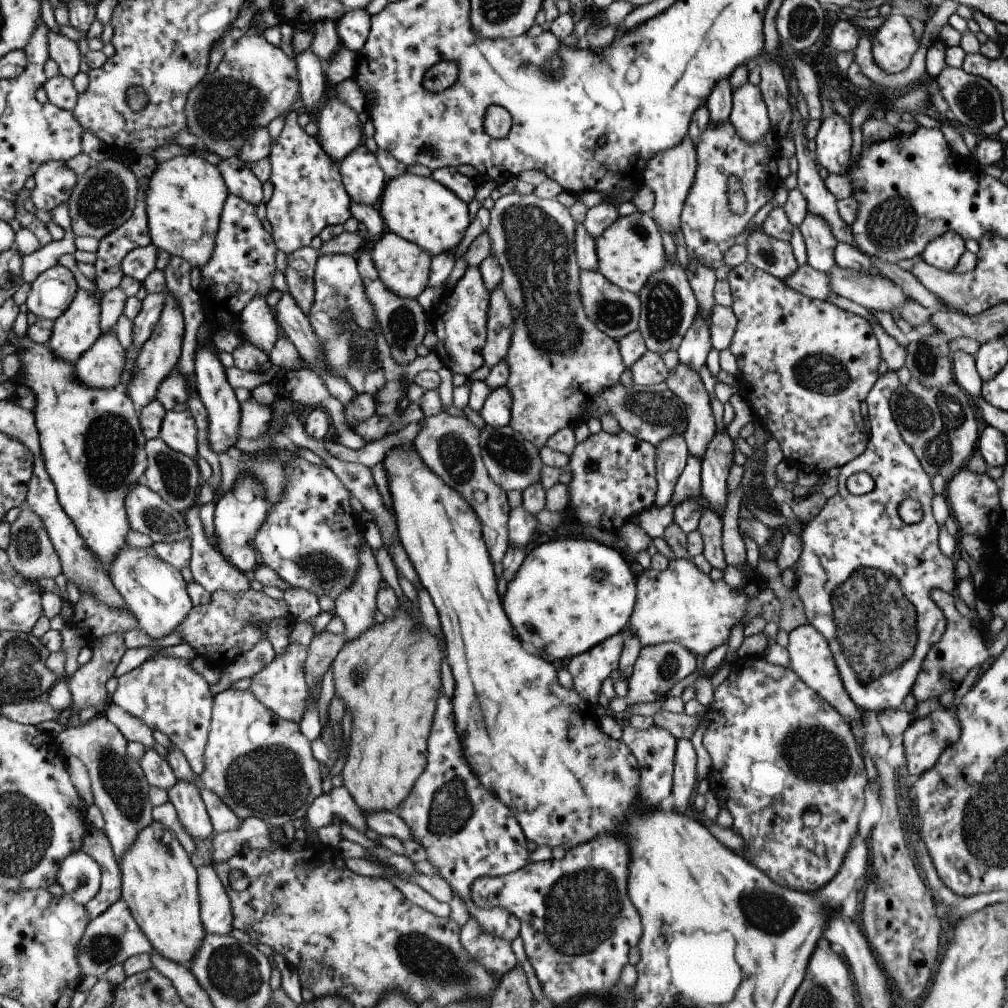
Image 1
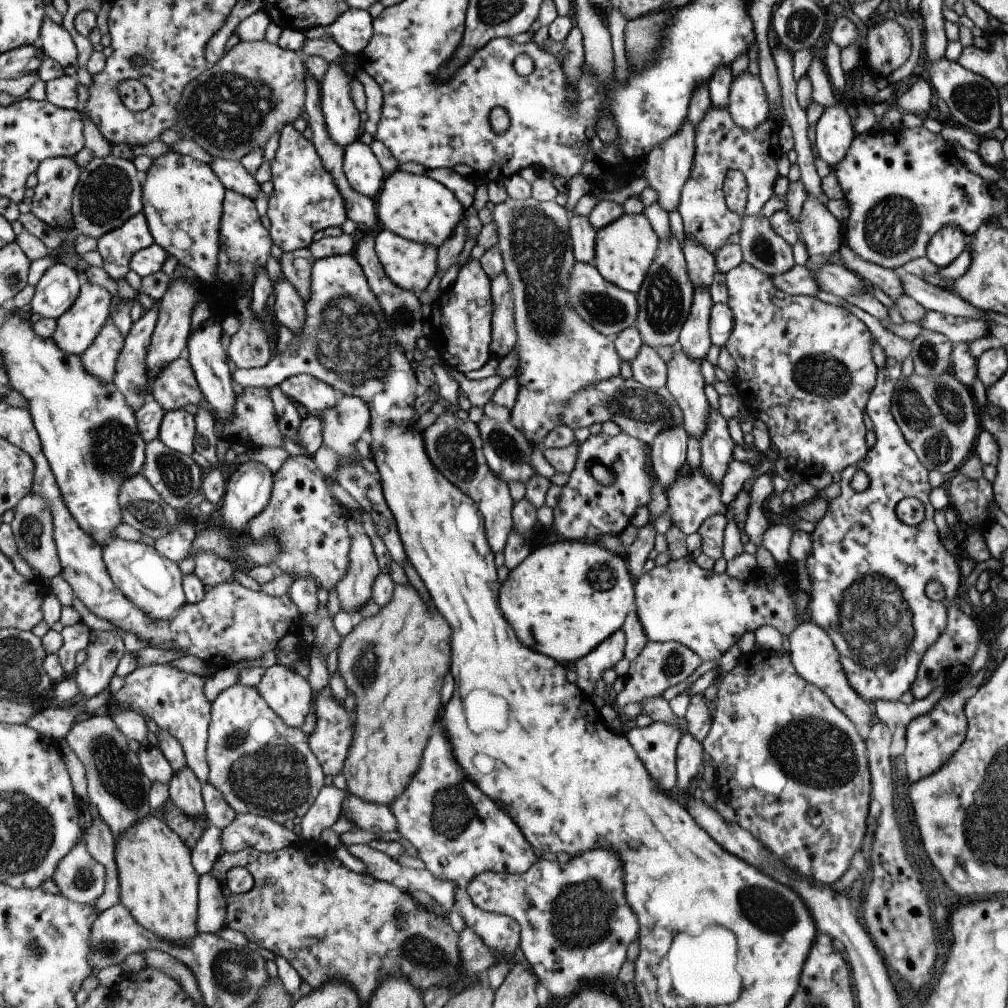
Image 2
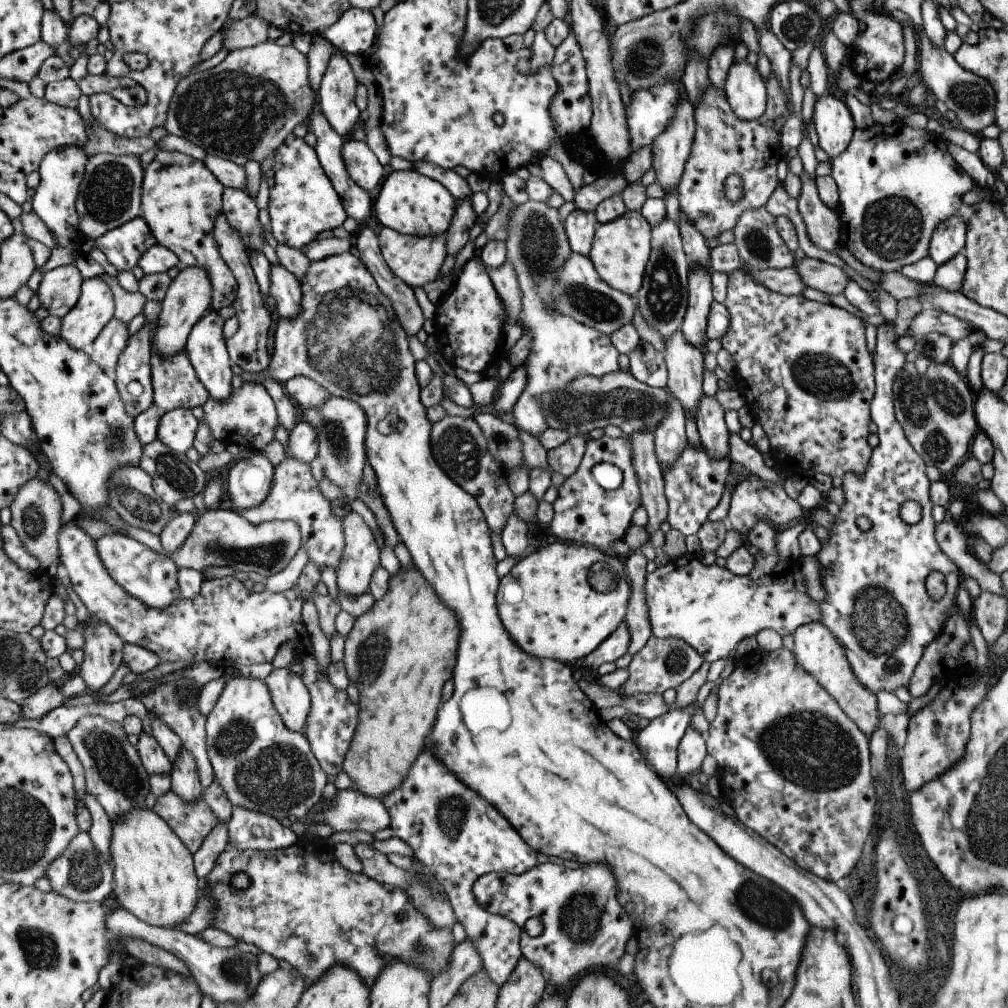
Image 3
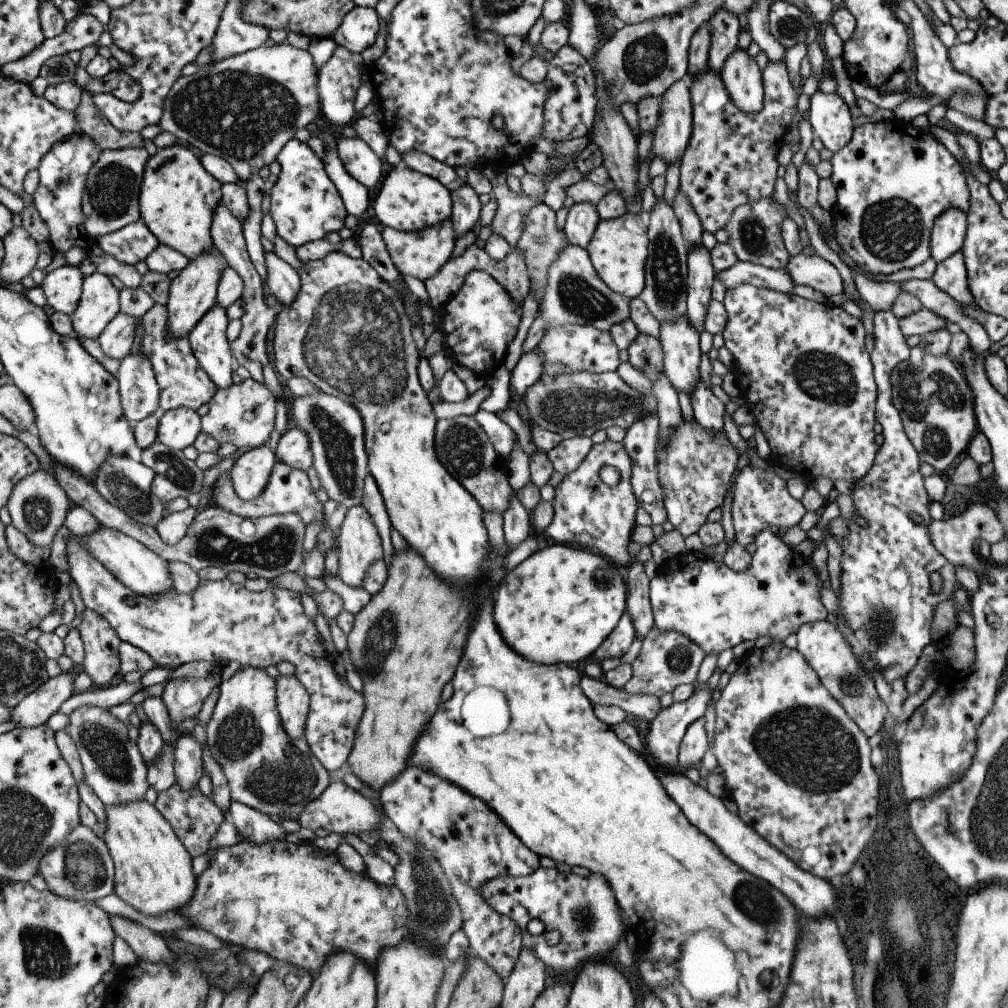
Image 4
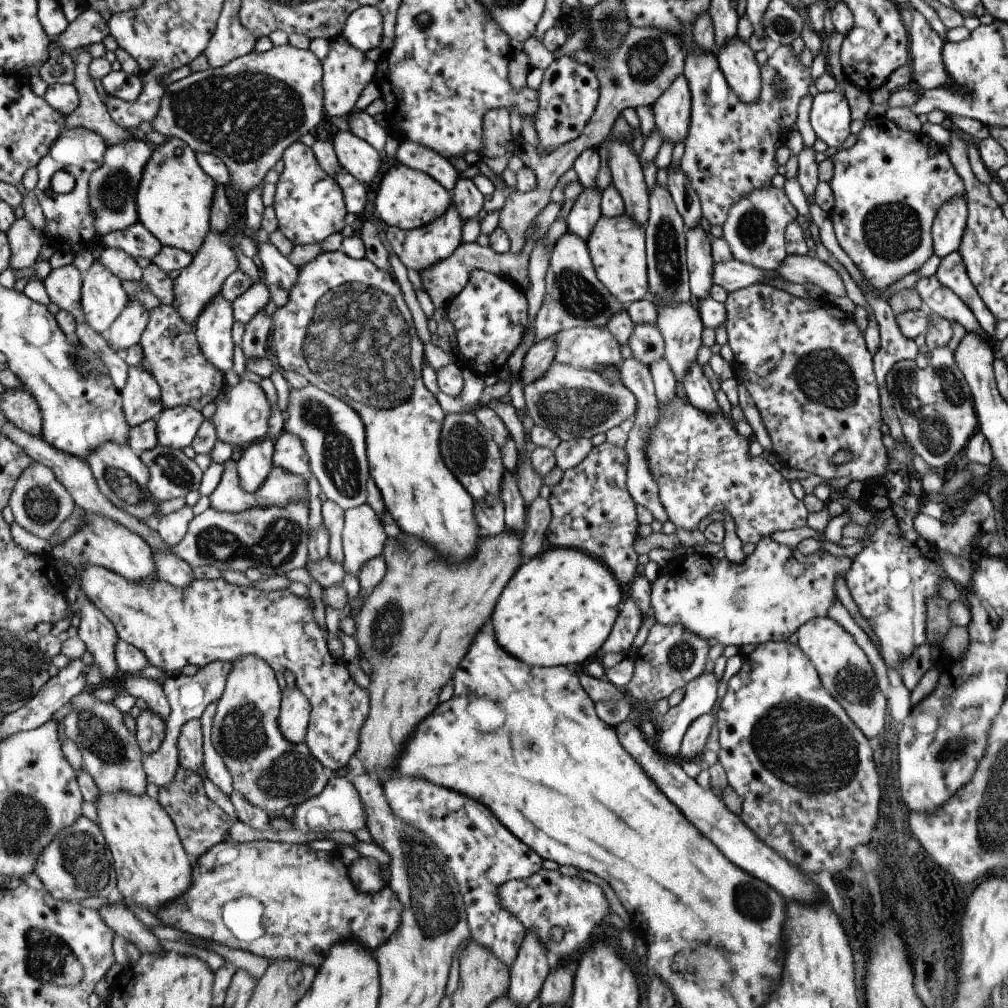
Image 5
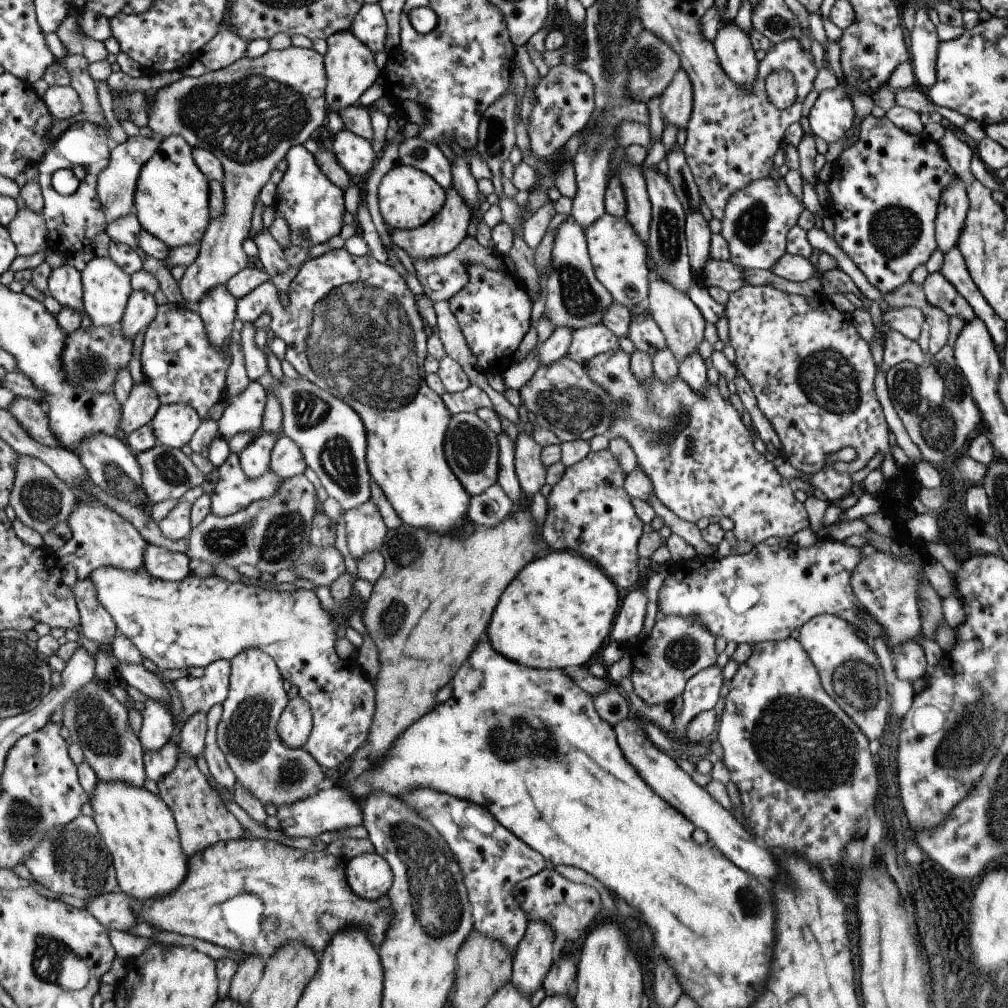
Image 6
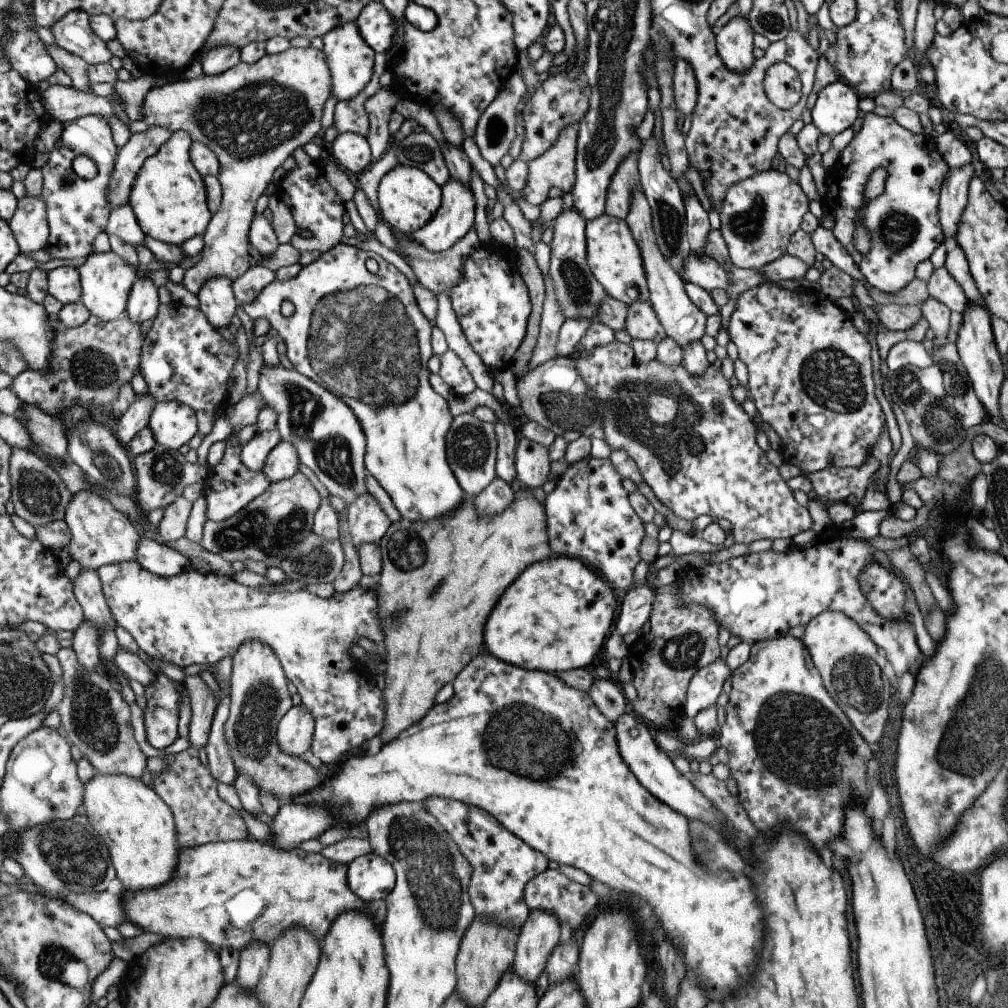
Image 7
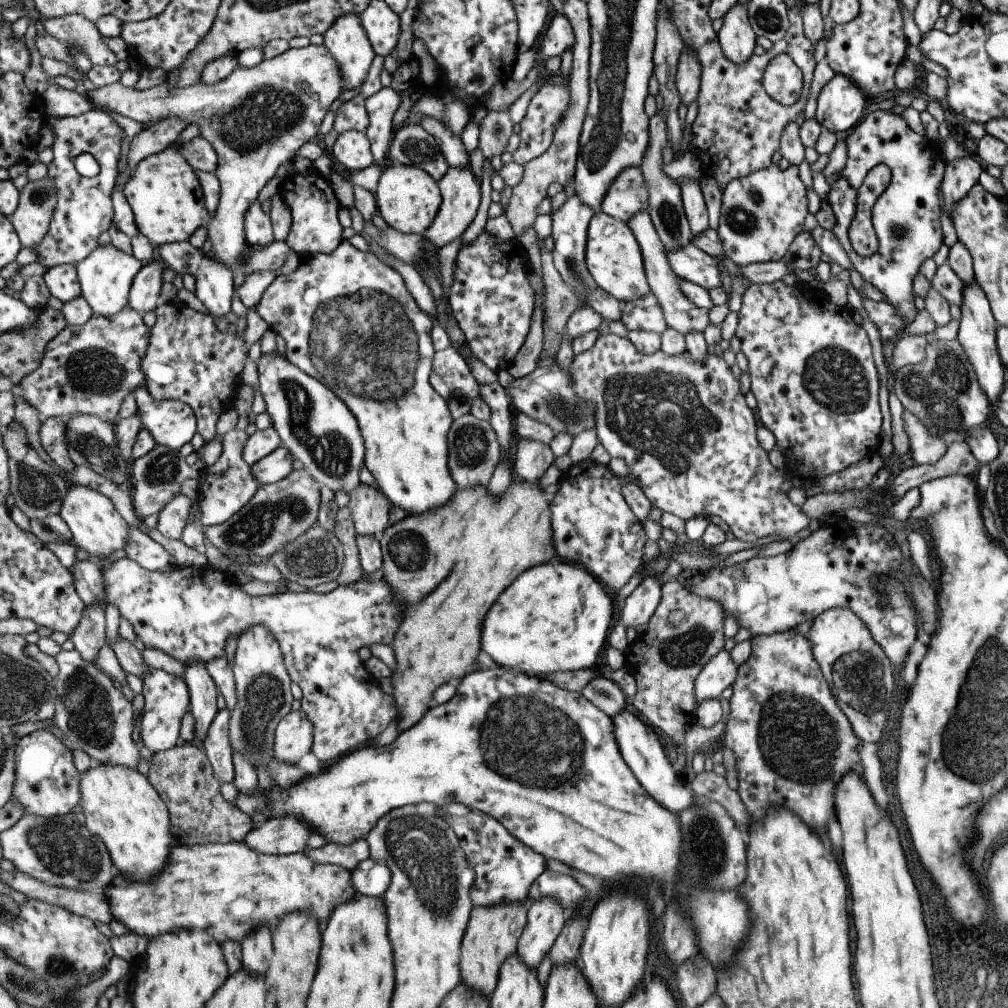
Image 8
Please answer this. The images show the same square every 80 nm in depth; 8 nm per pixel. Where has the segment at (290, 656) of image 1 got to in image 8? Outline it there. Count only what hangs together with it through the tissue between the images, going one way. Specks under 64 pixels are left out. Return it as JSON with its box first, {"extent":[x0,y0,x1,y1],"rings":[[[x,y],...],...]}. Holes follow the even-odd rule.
{"extent":[272,711,312,764],"rings":[[[289,711],[274,730],[272,757],[280,763],[299,764],[303,754],[309,754],[312,743],[311,721],[301,711]]]}

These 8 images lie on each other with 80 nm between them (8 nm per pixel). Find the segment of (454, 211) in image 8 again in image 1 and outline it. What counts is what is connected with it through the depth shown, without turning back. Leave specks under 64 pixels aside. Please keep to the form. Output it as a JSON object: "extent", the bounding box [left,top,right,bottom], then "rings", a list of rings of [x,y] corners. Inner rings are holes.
{"extent":[368,230,430,299],"rings":[[[385,230],[379,238],[369,243],[368,249],[381,282],[394,295],[415,299],[428,286],[430,262],[428,252],[422,251],[416,244]]]}

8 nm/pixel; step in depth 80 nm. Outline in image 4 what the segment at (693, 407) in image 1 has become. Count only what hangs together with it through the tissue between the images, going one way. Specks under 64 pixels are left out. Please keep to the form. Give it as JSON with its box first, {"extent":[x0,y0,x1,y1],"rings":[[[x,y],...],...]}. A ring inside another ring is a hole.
{"extent":[659,313,699,394],"rings":[[[683,313],[678,319],[662,322],[659,327],[662,346],[662,372],[666,374],[671,386],[677,391],[688,394],[699,380],[699,333]]]}

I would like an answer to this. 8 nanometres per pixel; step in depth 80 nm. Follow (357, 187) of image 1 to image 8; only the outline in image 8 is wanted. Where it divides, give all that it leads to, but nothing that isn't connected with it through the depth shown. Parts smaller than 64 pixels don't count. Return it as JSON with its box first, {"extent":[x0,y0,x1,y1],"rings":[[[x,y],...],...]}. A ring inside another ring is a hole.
{"extent":[331,130,373,174],"rings":[[[352,130],[338,134],[331,152],[333,161],[347,174],[373,164],[370,144],[364,131]]]}

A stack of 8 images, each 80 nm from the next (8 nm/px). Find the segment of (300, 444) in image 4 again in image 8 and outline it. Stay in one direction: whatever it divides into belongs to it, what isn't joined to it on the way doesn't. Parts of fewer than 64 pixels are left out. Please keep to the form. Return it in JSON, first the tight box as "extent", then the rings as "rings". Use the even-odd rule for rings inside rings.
{"extent":[250,446,293,485],"rings":[[[279,446],[250,466],[251,476],[259,485],[277,482],[291,472],[293,459],[285,447]]]}

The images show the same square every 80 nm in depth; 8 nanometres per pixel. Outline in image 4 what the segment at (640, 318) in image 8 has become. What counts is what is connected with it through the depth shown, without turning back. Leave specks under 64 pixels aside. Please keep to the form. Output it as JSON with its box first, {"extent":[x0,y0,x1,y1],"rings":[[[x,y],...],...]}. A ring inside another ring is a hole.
{"extent":[626,332,662,382],"rings":[[[639,332],[626,350],[631,366],[642,370],[651,382],[659,371],[662,372],[662,346],[659,339]]]}

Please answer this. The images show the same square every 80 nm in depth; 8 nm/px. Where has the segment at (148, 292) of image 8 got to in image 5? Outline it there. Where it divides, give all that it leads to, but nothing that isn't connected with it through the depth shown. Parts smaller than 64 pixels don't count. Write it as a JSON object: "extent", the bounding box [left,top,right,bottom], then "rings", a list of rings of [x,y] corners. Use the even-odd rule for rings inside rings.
{"extent":[106,299,150,355],"rings":[[[133,299],[122,315],[110,326],[106,333],[108,345],[122,355],[129,347],[142,339],[150,321],[149,310],[139,299]]]}

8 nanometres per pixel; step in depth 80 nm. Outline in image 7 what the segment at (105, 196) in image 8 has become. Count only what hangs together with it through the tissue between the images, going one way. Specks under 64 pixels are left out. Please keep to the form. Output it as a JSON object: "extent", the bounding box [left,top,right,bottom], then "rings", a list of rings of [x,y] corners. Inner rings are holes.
{"extent":[42,114,119,258],"rings":[[[104,114],[97,115],[87,115],[78,119],[73,119],[70,121],[65,121],[62,123],[62,128],[65,128],[65,132],[63,132],[63,138],[59,139],[59,142],[55,142],[55,146],[53,150],[49,153],[48,162],[42,167],[44,172],[44,189],[43,189],[43,198],[46,200],[47,208],[48,208],[48,220],[50,221],[50,240],[49,240],[49,248],[56,256],[65,256],[65,257],[75,257],[75,258],[89,258],[93,254],[93,250],[95,250],[95,238],[101,234],[101,232],[105,232],[108,227],[109,216],[111,216],[112,204],[109,200],[110,193],[110,180],[115,170],[115,165],[118,159],[119,147],[115,144],[115,140],[113,140],[113,130],[111,130],[111,124],[107,122],[107,117]],[[82,154],[89,155],[99,167],[99,174],[94,179],[84,179],[81,178],[73,168],[73,161]]]}

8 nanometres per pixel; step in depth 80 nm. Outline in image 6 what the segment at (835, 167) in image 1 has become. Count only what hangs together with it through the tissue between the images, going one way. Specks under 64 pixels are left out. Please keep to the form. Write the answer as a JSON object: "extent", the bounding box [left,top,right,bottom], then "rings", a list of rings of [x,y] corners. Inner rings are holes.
{"extent":[807,84,854,144],"rings":[[[839,84],[818,92],[807,116],[810,132],[827,144],[839,140],[852,128],[854,117],[851,99]]]}

